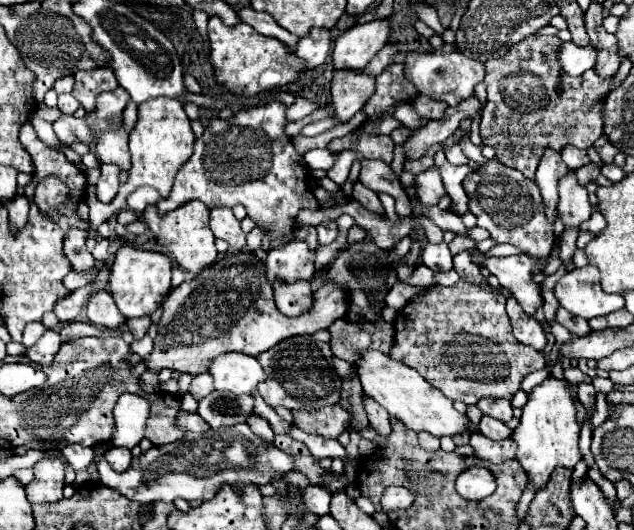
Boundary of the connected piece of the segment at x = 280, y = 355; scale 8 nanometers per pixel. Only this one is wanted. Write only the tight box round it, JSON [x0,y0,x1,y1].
[257,337,341,411]

